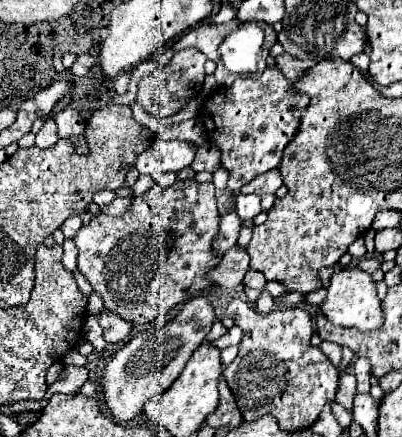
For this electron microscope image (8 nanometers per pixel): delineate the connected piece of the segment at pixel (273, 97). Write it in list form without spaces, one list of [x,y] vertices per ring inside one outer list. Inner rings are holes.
[[[267,66],[257,80],[239,78],[233,86],[219,88],[203,102],[199,120],[221,152],[221,166],[229,172],[229,192],[237,192],[255,176],[279,166],[281,152],[289,142],[289,136],[297,132],[297,120],[305,110],[305,104],[309,104],[309,98],[293,92],[291,82],[277,66]]]

